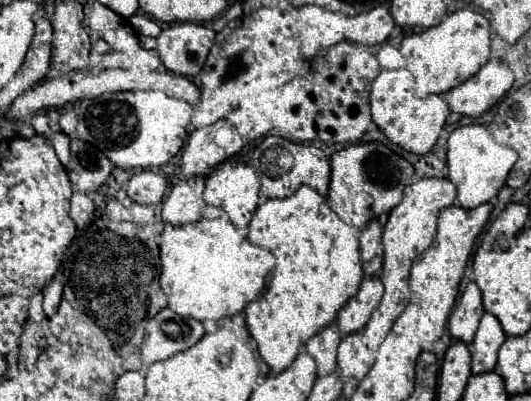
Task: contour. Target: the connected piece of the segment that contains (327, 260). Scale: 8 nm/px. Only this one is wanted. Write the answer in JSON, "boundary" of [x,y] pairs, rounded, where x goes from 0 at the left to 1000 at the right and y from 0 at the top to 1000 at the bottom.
{"boundary":[[[567,459],[559,479],[537,494],[499,494],[488,504],[473,554],[469,554],[469,599],[476,608],[507,618],[518,643],[522,663],[510,688],[510,703],[503,723],[495,728],[488,753],[469,753],[461,768],[465,813],[473,823],[473,838],[488,858],[492,893],[514,918],[529,923],[544,913],[567,863],[578,853],[586,833],[593,833],[597,818],[623,808],[638,778],[638,768],[676,723],[684,698],[684,668],[680,668],[680,633],[676,633],[676,594],[661,564],[653,564],[638,534],[623,519],[623,504],[616,489],[597,479],[593,469]]]}

